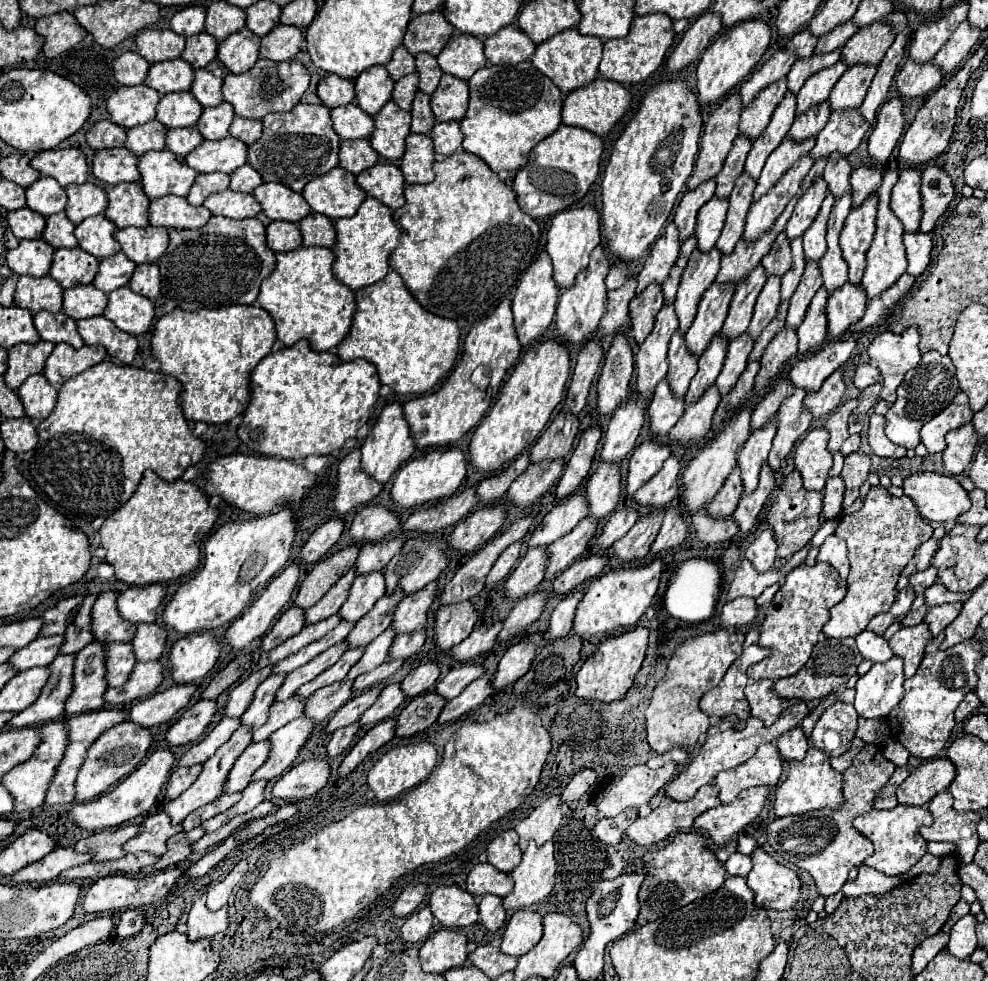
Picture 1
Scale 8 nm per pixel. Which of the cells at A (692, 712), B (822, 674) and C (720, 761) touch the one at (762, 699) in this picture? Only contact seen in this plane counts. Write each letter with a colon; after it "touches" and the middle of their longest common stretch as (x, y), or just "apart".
A: apart
B: touches (780, 695)
C: touches (774, 721)

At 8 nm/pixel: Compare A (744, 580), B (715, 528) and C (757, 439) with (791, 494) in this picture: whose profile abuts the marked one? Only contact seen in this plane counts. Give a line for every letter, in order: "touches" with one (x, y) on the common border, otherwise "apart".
A: touches (798, 550)
B: apart
C: apart

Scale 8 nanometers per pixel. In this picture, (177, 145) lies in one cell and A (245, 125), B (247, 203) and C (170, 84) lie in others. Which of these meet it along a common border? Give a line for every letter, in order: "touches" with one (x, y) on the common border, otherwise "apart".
A: apart
B: apart
C: apart

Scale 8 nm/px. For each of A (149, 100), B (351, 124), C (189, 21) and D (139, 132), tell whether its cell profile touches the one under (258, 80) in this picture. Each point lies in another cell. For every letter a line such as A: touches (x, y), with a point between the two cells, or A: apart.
A: apart
B: apart
C: apart
D: apart

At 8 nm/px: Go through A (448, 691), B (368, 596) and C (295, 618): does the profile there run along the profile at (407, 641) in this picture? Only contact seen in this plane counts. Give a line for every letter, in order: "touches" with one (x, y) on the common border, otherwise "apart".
A: apart
B: apart
C: apart

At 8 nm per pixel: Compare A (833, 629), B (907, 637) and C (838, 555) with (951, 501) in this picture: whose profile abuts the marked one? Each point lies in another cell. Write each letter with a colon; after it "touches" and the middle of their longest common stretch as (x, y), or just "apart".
A: touches (917, 508)
B: apart
C: apart

